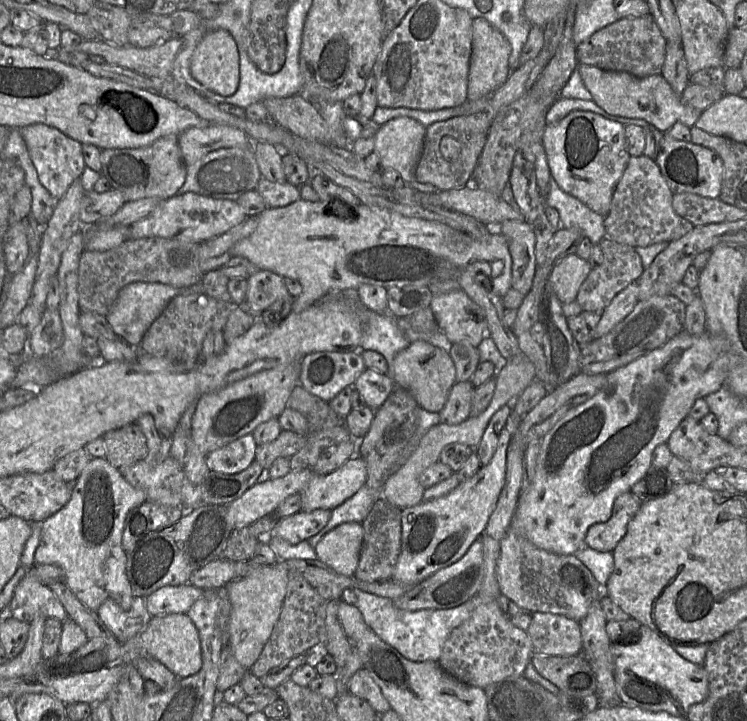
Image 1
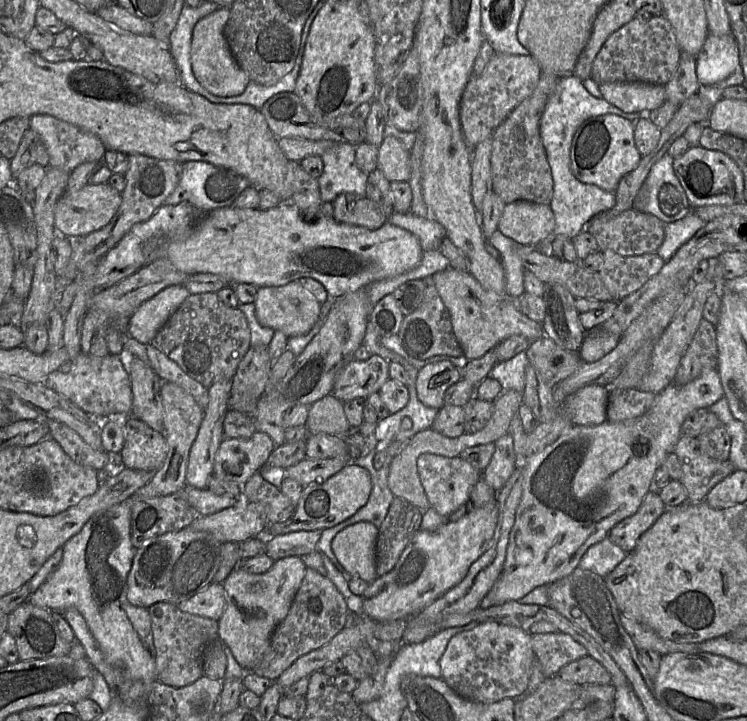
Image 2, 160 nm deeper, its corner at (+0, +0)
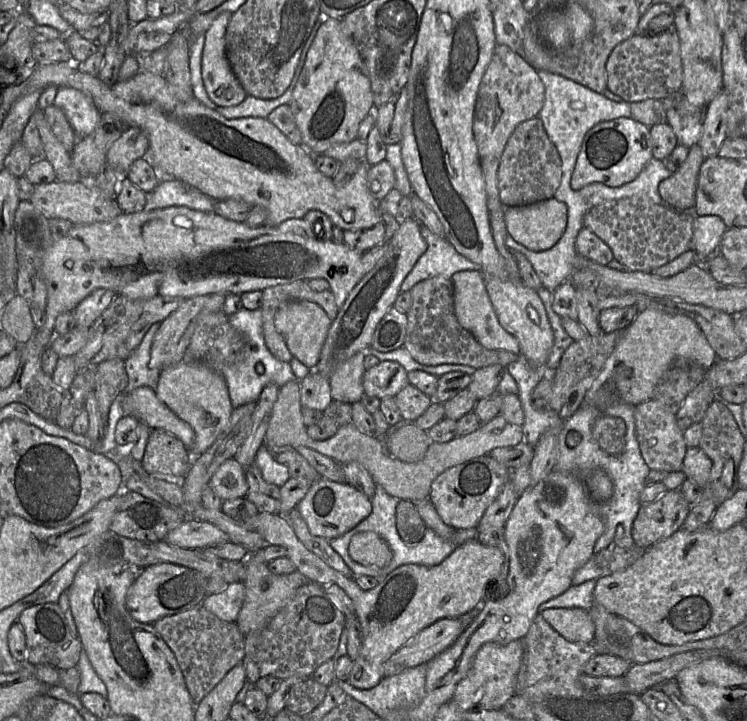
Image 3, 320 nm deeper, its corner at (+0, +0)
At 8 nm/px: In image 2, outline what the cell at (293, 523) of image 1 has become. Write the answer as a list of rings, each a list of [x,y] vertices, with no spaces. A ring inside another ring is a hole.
[[[296,531],[287,534],[276,535],[268,539],[266,554],[274,561],[290,556],[302,557],[314,551],[318,551],[317,543],[321,531]]]

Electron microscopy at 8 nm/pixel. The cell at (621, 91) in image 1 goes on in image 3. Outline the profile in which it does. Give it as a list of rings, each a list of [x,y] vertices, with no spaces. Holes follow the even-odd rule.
[[[699,143],[691,146],[685,162],[671,177],[660,182],[658,186],[659,195],[667,205],[679,211],[694,211],[697,179],[704,159],[704,154]]]

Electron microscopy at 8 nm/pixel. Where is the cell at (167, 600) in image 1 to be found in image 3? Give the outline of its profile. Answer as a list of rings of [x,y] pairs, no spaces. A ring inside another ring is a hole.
[[[242,582],[229,583],[220,593],[206,595],[201,605],[226,622],[235,622],[245,599],[245,586]]]

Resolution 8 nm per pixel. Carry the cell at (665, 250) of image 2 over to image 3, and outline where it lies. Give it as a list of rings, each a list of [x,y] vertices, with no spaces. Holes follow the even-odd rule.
[[[695,216],[690,250],[697,255],[698,263],[710,257],[719,248],[720,241],[727,229],[728,227],[719,216]]]

